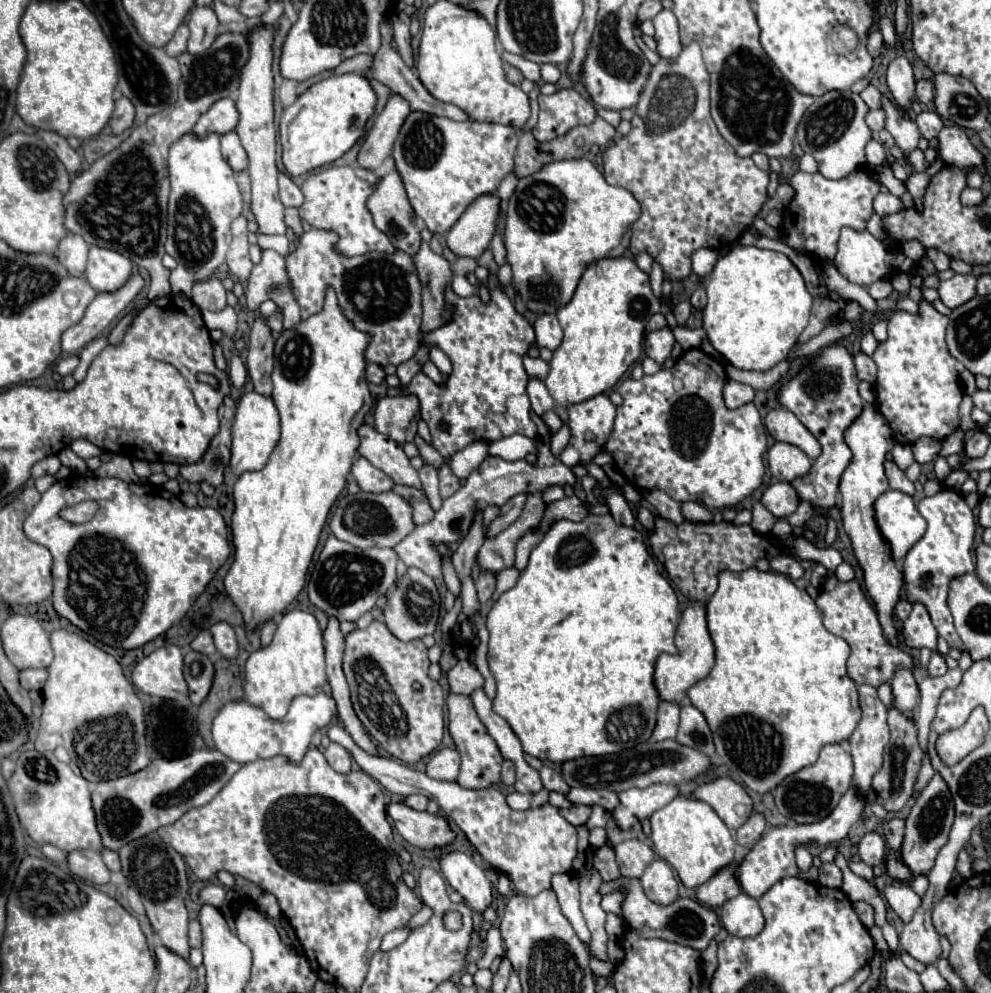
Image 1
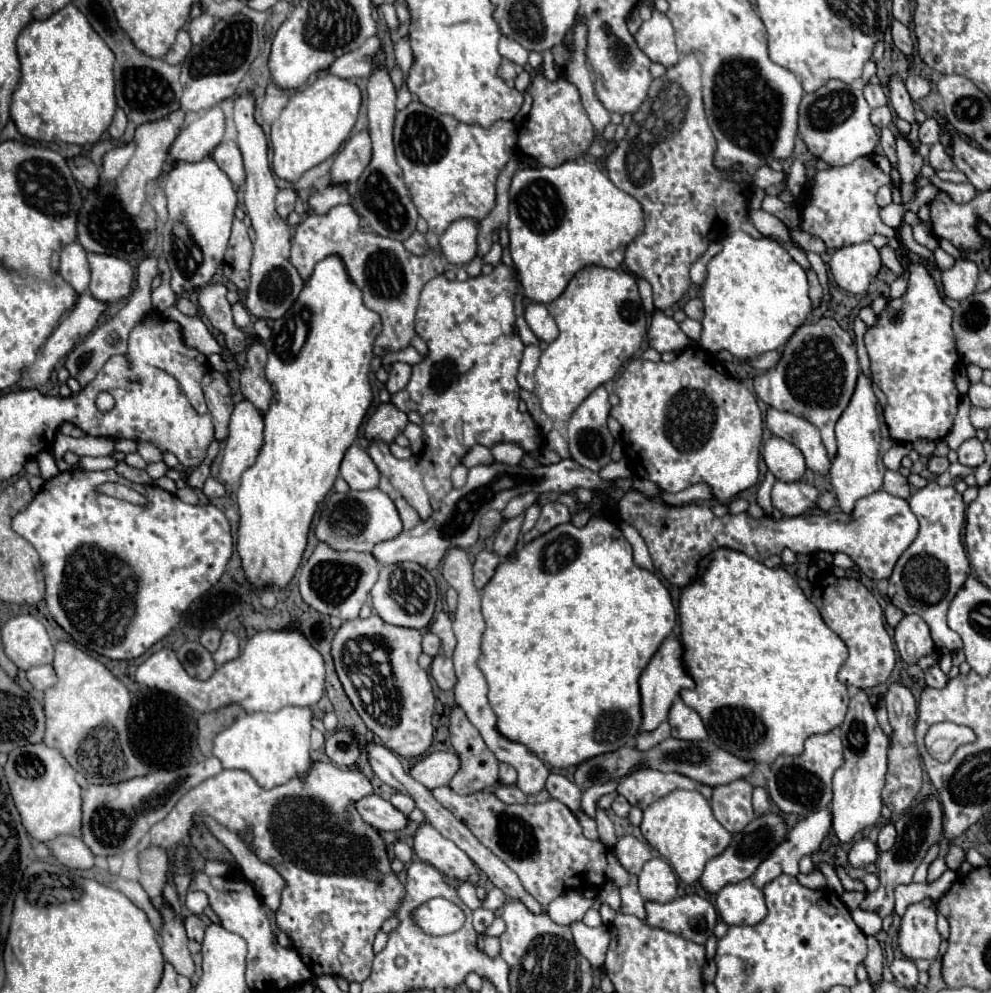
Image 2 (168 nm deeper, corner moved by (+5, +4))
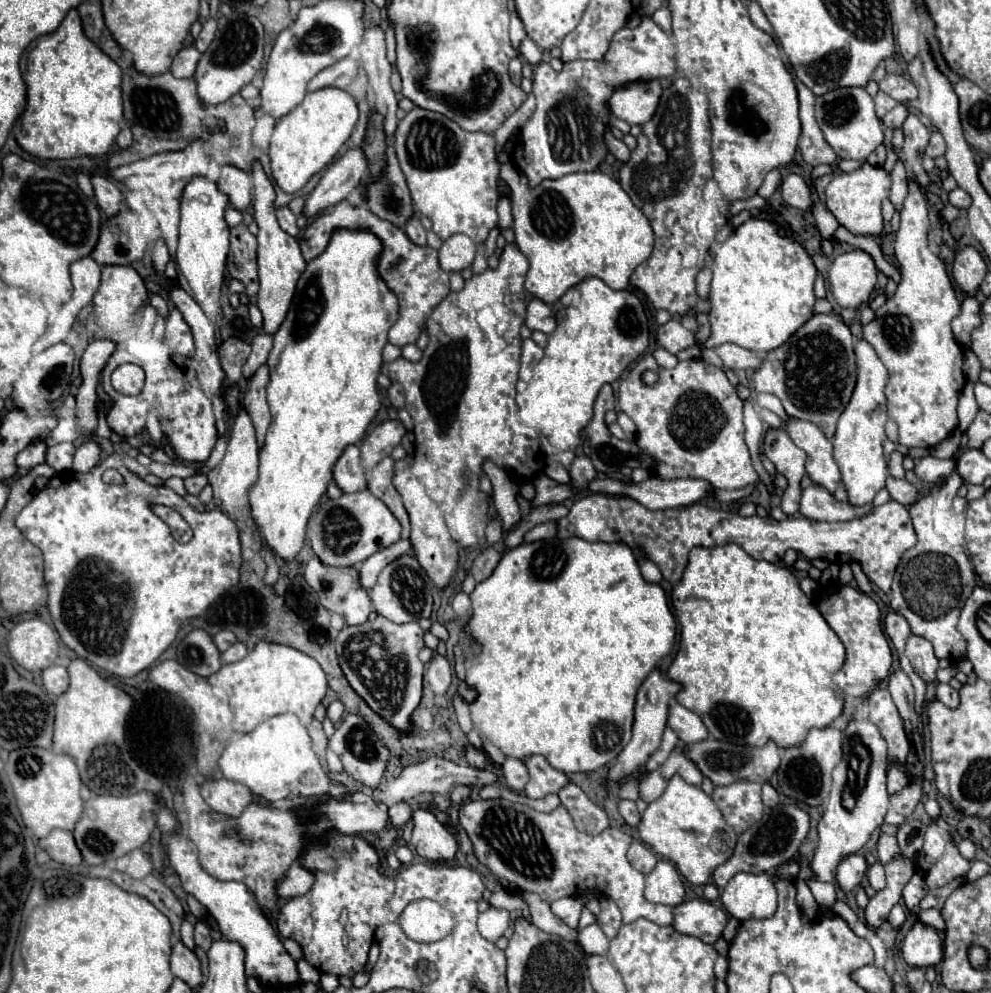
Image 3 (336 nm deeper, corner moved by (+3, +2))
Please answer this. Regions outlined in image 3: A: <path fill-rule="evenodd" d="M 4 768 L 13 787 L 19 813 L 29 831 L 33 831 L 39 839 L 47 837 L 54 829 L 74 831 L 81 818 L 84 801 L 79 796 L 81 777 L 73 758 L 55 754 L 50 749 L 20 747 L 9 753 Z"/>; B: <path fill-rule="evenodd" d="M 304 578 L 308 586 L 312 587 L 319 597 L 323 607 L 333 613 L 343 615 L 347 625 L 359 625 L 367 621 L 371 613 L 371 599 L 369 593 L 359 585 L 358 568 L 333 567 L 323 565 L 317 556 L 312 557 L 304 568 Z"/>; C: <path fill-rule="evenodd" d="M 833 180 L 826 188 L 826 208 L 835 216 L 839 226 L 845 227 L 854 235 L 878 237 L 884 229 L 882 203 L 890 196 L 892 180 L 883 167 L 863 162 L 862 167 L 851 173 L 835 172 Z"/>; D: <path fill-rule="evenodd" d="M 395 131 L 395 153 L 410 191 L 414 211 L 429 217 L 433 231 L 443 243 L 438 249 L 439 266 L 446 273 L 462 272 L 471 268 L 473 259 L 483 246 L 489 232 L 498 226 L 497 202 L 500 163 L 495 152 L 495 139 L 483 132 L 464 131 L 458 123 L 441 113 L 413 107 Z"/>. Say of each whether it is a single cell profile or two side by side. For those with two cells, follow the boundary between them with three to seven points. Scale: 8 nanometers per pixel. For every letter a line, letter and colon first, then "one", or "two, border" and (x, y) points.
A: one
B: one
C: one
D: two, border (443, 241), (452, 234), (462, 232), (478, 247)

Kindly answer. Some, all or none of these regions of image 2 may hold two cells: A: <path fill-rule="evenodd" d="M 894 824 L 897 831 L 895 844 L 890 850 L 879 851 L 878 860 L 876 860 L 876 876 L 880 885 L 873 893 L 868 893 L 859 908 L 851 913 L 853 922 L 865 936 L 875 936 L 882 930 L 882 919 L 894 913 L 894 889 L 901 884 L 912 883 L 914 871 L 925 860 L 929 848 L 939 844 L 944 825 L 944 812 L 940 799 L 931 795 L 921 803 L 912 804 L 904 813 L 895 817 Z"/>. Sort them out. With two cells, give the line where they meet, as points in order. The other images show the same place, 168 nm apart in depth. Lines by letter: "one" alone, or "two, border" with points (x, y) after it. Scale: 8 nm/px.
A: two, border (859, 908), (873, 911), (881, 920)

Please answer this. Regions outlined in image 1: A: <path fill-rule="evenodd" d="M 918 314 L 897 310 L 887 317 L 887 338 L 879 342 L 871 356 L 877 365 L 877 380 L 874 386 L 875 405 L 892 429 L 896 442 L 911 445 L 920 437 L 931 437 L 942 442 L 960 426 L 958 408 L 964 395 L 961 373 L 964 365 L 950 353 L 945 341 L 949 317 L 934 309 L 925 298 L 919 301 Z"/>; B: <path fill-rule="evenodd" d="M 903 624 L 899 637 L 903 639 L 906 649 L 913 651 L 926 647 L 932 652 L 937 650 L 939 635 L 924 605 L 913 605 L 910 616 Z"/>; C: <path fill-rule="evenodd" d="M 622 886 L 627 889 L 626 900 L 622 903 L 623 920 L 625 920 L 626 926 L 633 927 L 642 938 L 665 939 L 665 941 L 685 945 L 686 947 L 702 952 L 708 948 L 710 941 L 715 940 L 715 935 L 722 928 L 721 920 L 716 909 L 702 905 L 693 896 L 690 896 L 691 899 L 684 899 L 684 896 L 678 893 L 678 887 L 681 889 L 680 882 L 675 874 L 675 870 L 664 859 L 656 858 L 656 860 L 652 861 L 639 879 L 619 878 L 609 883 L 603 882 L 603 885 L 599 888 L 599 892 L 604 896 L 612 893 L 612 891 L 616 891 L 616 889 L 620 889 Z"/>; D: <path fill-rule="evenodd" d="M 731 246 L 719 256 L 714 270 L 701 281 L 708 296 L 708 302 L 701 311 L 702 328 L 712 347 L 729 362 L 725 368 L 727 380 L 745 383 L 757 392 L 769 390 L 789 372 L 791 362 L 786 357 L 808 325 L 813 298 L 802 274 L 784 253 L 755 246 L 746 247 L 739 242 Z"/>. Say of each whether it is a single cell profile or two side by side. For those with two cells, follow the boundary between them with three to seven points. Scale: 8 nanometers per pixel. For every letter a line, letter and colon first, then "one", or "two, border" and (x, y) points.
A: one
B: one
C: two, border (639, 879), (642, 891), (658, 904), (668, 904), (680, 896)
D: two, border (785, 360), (780, 360), (770, 368), (761, 371), (746, 370), (728, 364)

